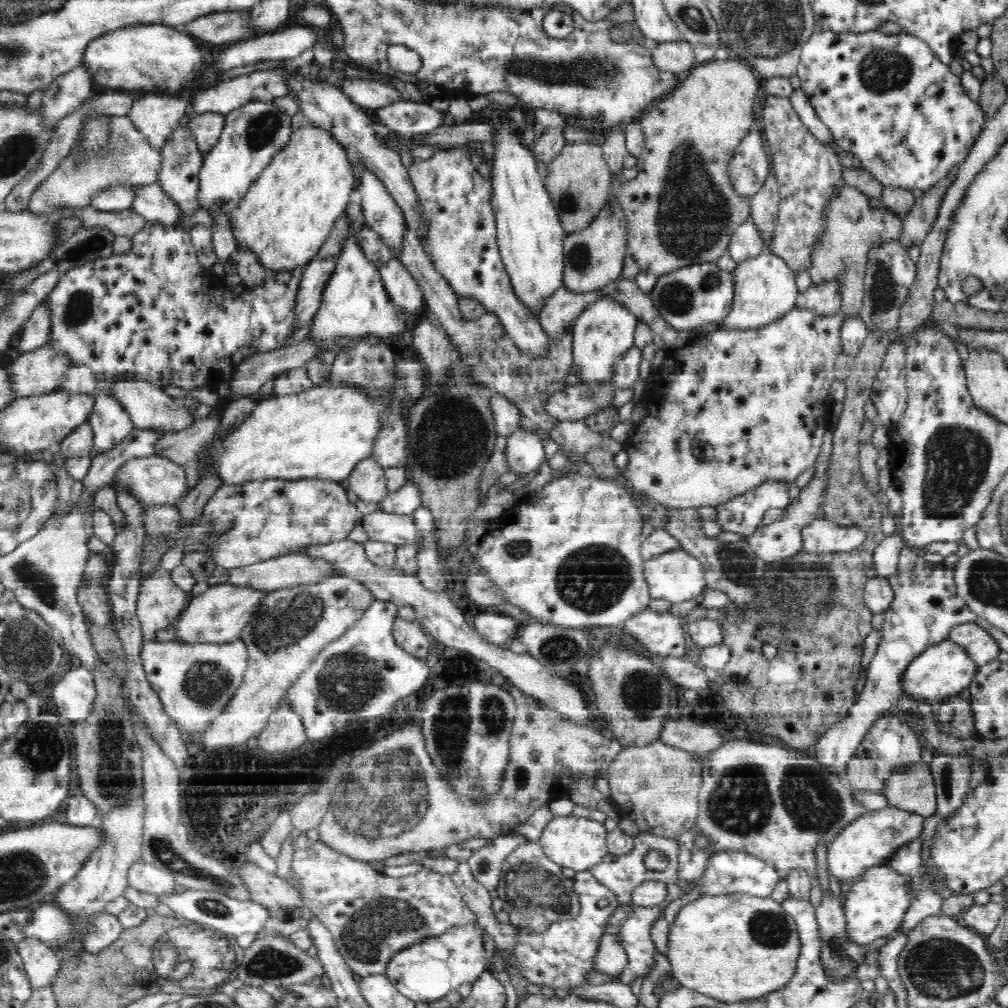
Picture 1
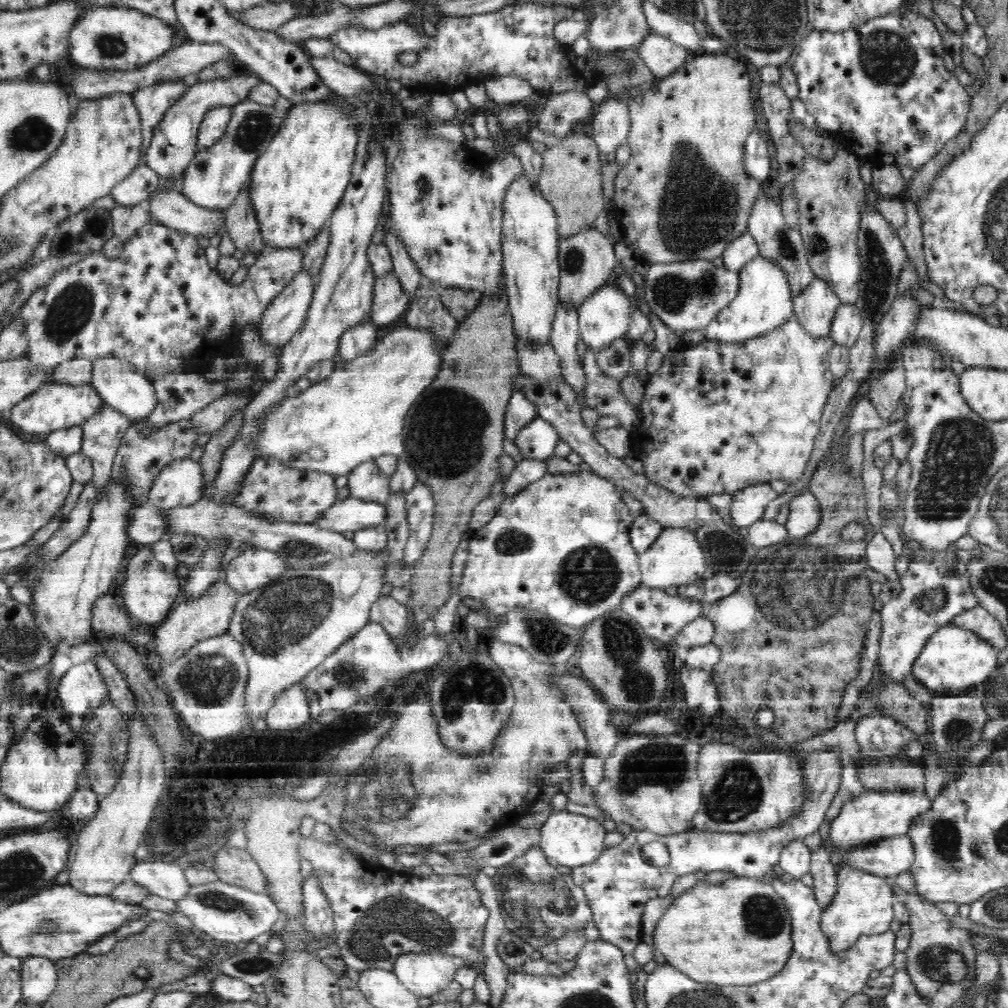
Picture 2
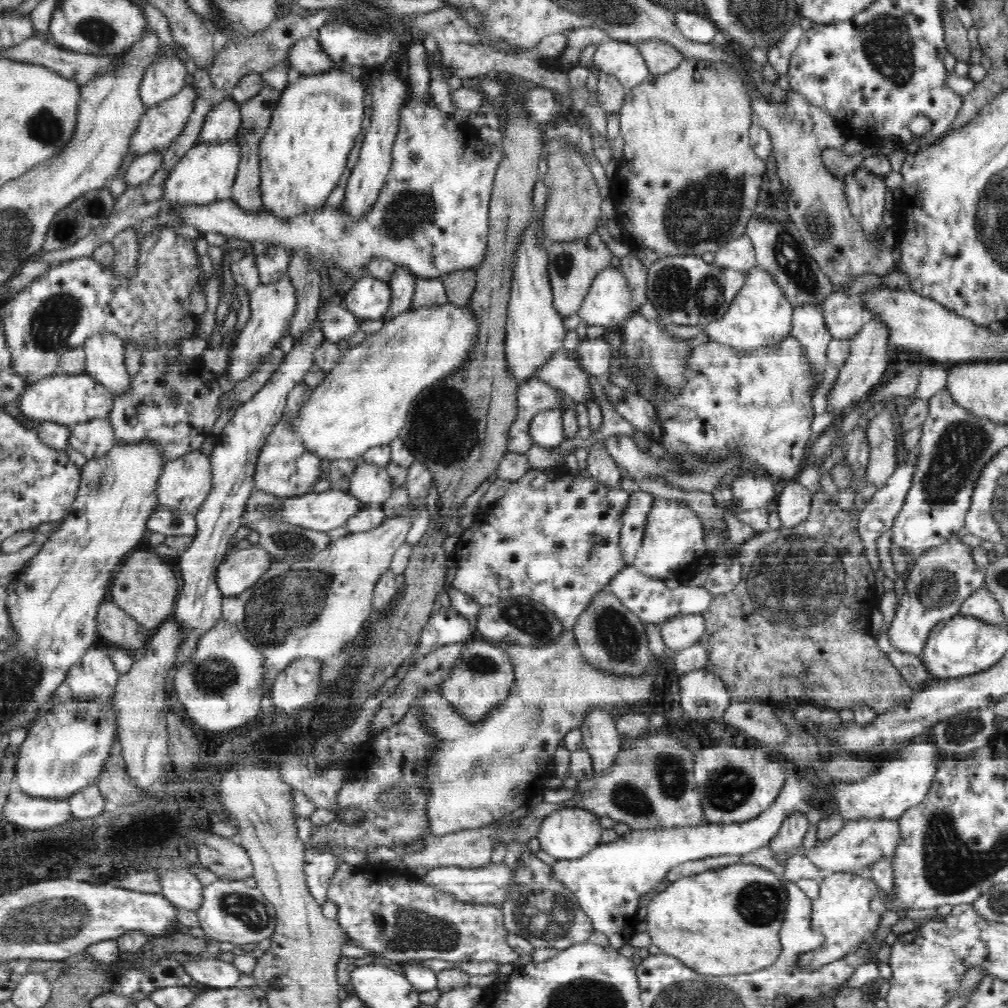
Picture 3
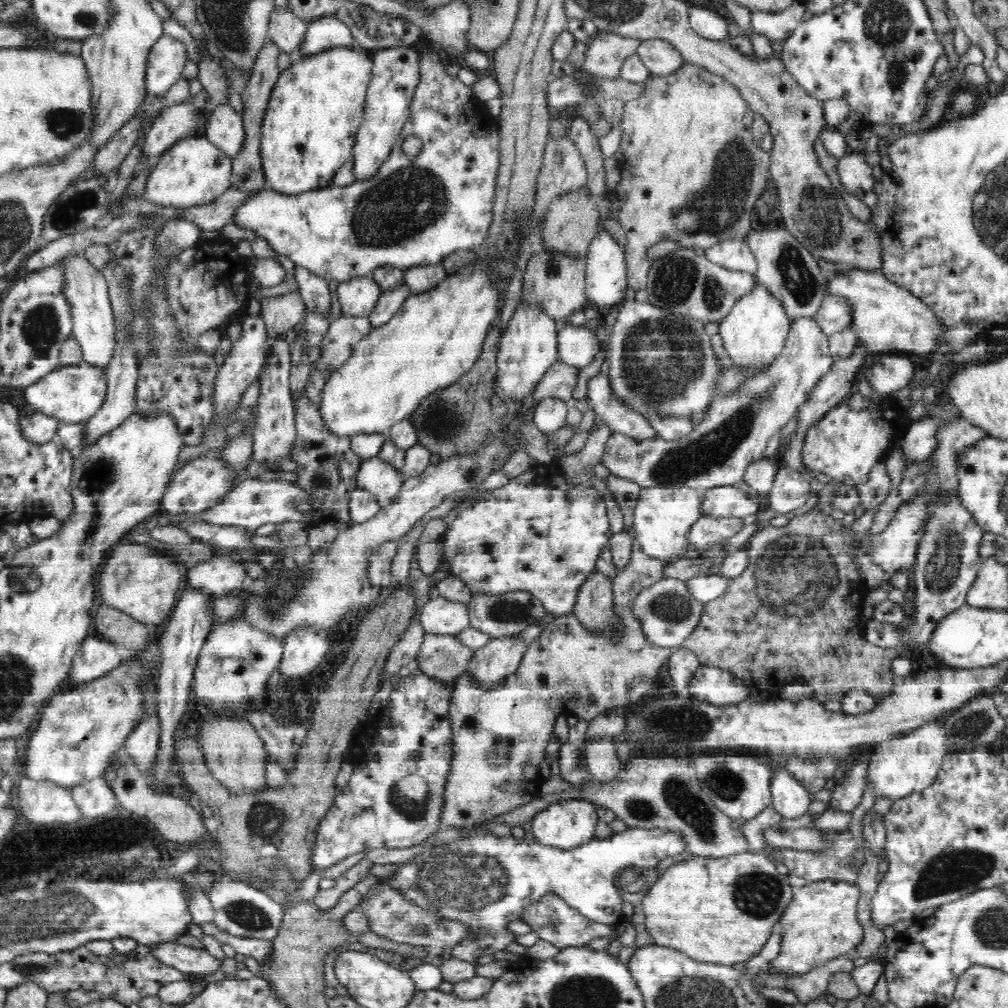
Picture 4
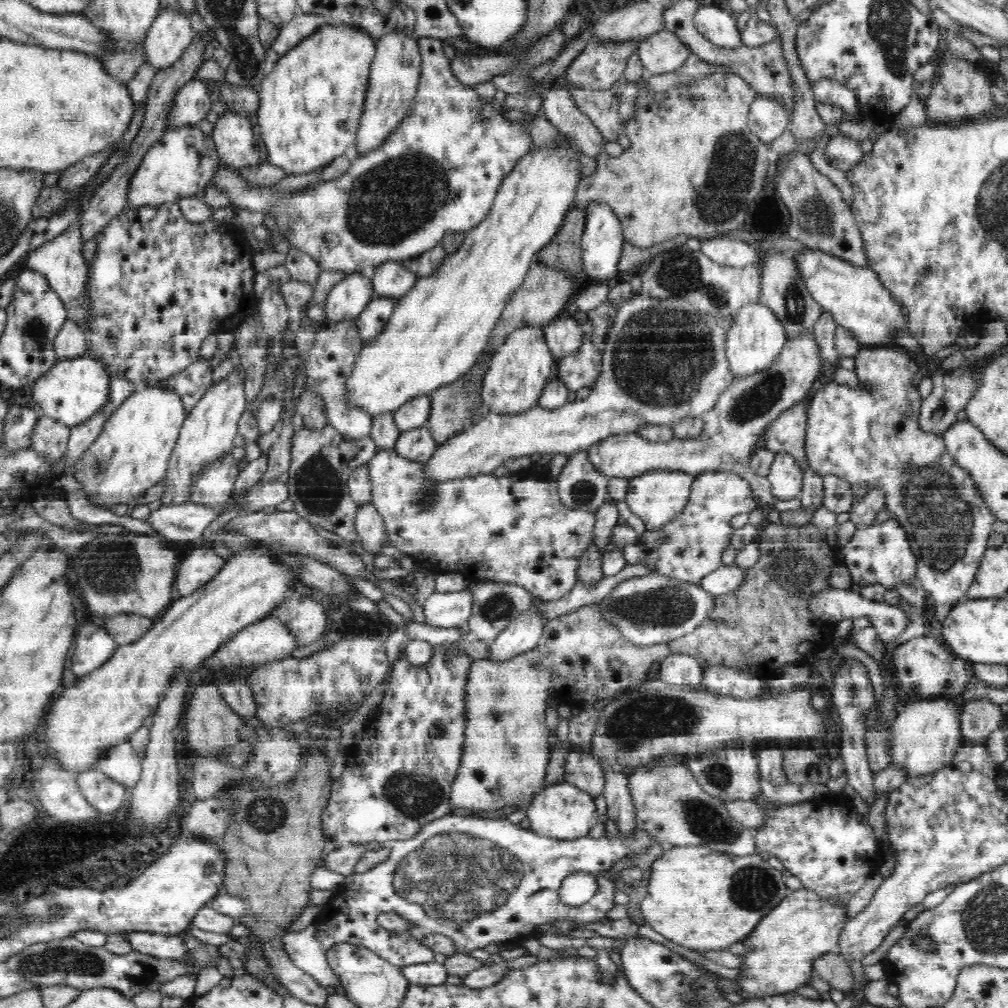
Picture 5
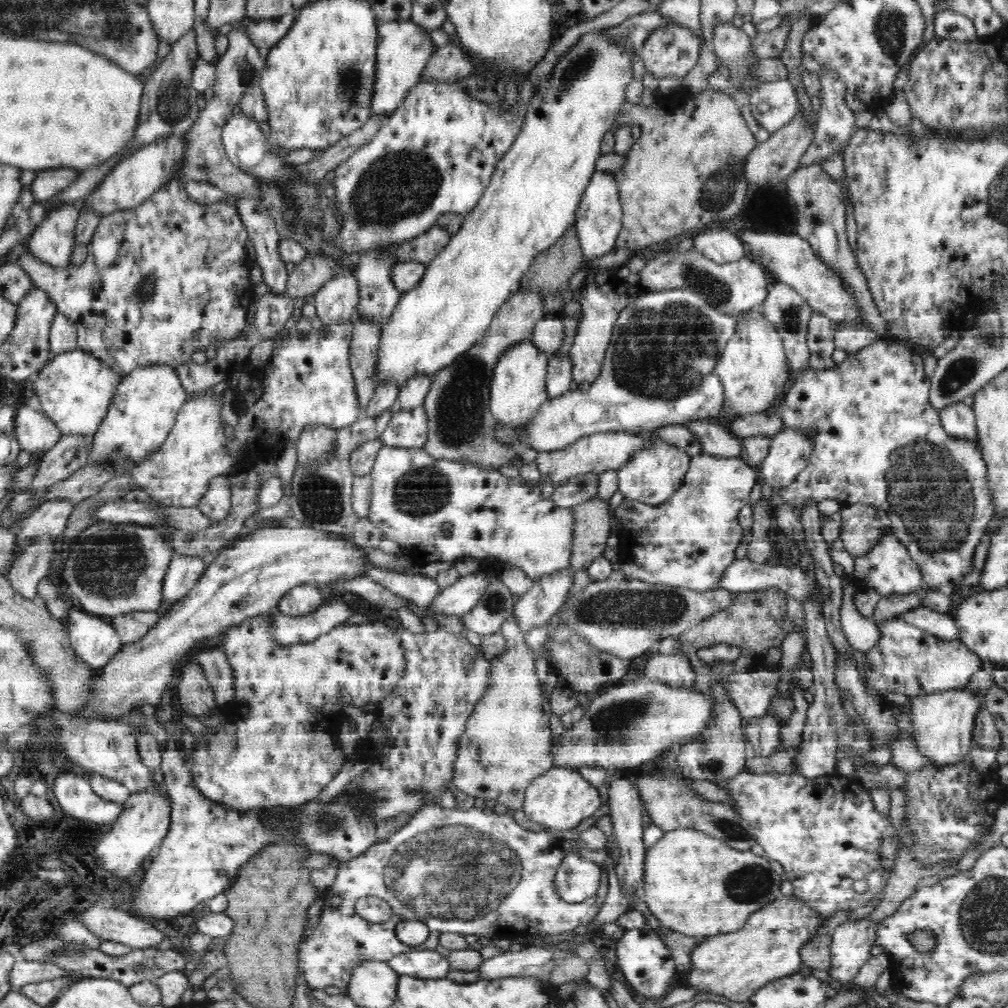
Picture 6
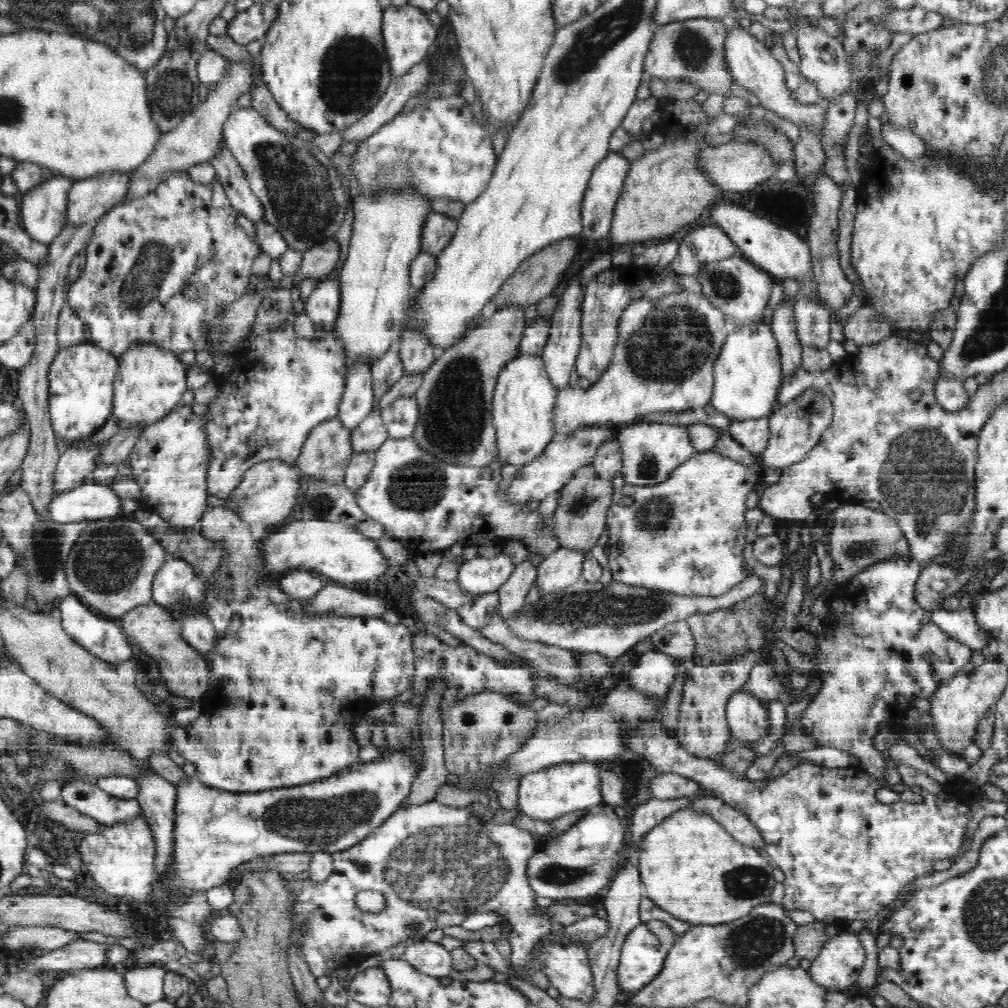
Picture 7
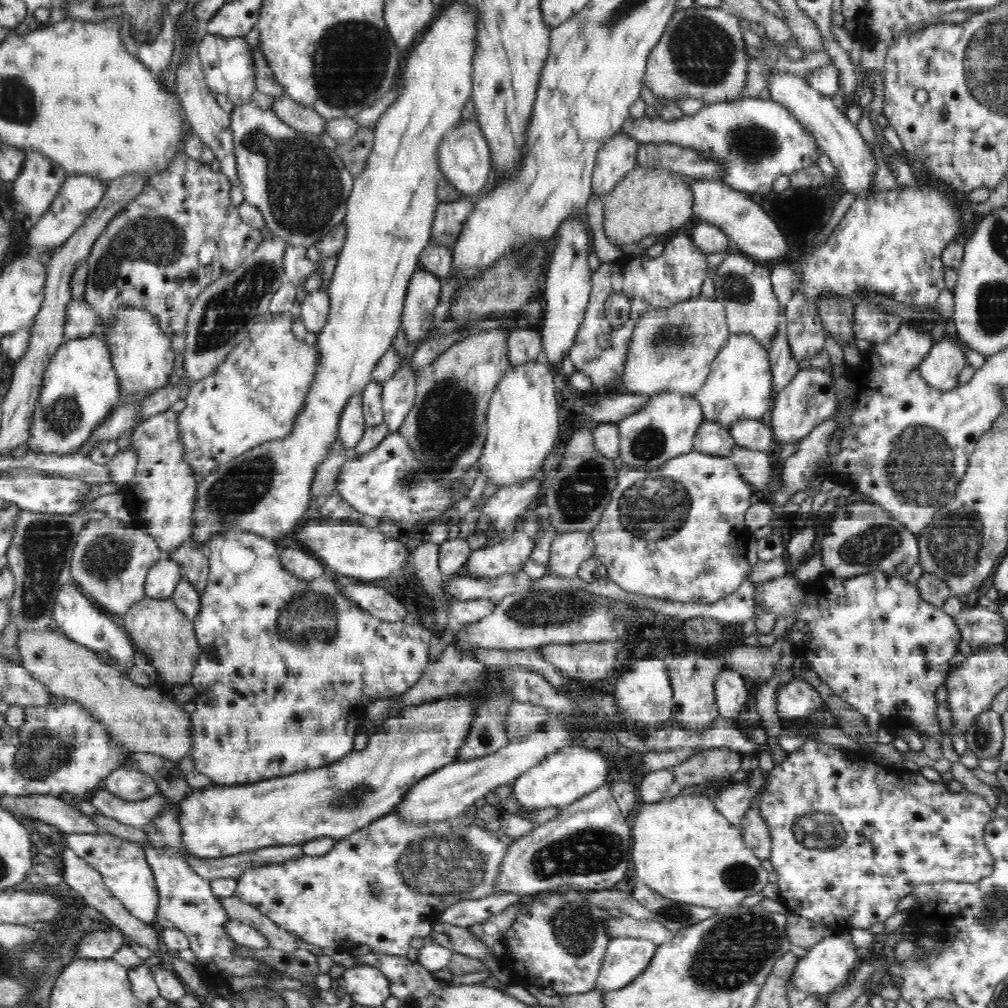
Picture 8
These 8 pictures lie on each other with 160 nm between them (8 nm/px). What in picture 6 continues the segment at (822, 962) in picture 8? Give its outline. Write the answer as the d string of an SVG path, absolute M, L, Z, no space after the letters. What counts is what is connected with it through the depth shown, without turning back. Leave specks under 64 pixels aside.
M867 918L846 921L831 936L831 960L828 976L842 984L852 982L860 968L872 957L871 949L877 944L879 922Z

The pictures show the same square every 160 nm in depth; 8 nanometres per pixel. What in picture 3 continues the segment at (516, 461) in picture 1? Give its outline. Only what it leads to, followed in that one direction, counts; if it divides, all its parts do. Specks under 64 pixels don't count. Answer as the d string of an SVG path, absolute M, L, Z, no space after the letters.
M551 408L539 412L529 425L530 437L534 444L545 449L559 447L564 438L563 409Z

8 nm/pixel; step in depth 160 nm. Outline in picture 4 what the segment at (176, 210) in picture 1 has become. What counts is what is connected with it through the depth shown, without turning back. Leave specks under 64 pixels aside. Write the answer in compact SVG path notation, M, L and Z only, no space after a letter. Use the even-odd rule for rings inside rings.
M427 46L420 48L419 69L421 78L412 98L409 122L403 126L390 156L380 165L379 170L370 179L362 179L360 182L356 182L356 179L354 179L347 186L342 187L333 184L330 188L306 191L300 195L282 195L280 192L268 190L258 191L248 200L245 200L240 208L236 208L236 212L232 216L232 223L236 224L238 228L254 230L259 236L268 241L268 244L277 255L288 257L296 265L308 269L312 274L318 275L328 282L337 280L341 283L369 273L372 274L375 268L382 265L394 265L406 270L410 267L431 266L431 264L441 263L444 256L458 250L475 250L476 252L488 236L490 224L492 224L492 200L496 196L496 174L498 168L500 168L500 133L497 130L498 120L491 118L480 101L474 98L472 87L462 83L458 77L448 74L446 71L448 62L447 57L442 53L434 52ZM408 136L416 136L416 138L422 140L422 150L418 152L415 158L408 158L402 150L402 144Z

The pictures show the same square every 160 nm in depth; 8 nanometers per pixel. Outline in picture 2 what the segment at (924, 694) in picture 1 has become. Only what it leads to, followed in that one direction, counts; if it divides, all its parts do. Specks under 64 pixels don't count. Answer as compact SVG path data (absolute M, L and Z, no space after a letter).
M952 622L940 627L928 639L911 672L926 688L938 692L938 696L954 694L956 690L984 683L988 677L994 675L998 666L998 653L992 645L984 642L984 639Z

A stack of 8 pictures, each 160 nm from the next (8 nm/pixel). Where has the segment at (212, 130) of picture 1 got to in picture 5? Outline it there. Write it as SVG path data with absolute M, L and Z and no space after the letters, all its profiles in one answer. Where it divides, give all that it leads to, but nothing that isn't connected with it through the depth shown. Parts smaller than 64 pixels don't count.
M226 112L214 124L211 137L222 165L239 170L254 169L259 167L265 159L248 117Z

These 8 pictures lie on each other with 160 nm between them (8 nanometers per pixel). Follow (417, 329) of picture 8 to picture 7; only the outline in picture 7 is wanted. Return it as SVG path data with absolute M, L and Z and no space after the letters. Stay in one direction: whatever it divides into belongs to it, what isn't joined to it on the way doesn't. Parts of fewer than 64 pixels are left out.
M403 330L398 342L404 373L415 375L429 368L440 353L436 353L436 347L420 334L420 331Z

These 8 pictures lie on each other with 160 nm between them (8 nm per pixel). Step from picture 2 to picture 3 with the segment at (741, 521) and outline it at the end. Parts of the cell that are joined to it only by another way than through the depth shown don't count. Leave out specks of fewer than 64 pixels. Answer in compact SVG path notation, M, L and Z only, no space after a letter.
M768 474L764 478L742 475L737 477L730 487L733 489L736 507L745 511L768 506L779 491L778 484L773 483Z

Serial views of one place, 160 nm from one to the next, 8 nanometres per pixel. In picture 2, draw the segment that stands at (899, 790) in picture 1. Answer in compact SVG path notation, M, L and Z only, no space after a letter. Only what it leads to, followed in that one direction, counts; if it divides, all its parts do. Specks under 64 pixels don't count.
M914 762L911 766L898 763L894 766L864 765L857 768L857 777L868 791L925 790L925 776L920 762Z

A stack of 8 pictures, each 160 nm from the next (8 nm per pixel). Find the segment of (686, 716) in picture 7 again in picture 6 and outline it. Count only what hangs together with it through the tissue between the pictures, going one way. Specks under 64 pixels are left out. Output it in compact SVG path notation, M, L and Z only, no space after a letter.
M703 674L694 677L691 688L696 692L708 693L708 696L718 704L718 714L715 715L715 723L696 744L686 744L678 752L678 766L682 769L682 776L686 779L696 779L704 782L727 782L728 779L734 779L739 772L746 771L746 736L743 733L743 718L736 705L732 703L726 687L720 683L720 675Z

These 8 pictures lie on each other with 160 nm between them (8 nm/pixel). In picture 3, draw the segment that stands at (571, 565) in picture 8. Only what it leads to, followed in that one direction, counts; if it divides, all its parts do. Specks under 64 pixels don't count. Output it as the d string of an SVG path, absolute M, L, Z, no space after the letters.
M474 636L466 643L460 662L452 666L452 672L444 684L440 684L440 692L462 717L478 722L508 696L514 679L514 667L508 653Z

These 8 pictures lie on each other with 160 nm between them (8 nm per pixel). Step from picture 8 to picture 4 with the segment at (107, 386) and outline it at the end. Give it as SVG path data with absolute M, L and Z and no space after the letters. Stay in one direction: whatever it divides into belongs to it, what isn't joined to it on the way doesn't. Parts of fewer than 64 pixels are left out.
M82 362L80 365L59 366L38 382L27 386L25 391L26 402L30 402L34 408L40 408L45 415L58 419L60 423L85 423L103 403L107 379L102 368Z

